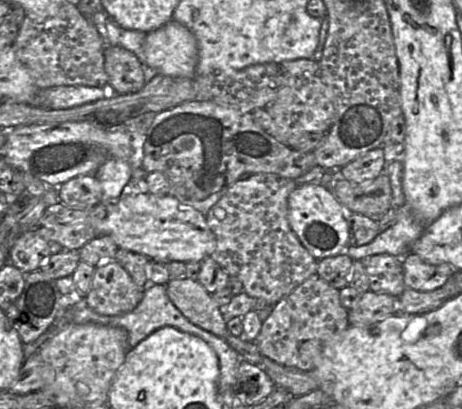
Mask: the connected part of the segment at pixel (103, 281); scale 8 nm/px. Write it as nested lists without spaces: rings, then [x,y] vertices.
[[[112,259],[96,267],[90,291],[84,297],[97,314],[116,316],[133,310],[141,301],[144,288],[138,286],[129,273]]]

